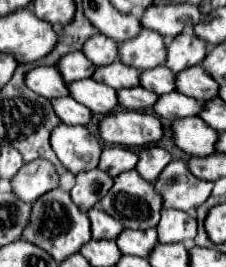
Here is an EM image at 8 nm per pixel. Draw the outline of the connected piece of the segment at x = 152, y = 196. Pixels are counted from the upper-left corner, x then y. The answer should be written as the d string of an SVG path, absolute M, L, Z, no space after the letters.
M132 169L114 177L112 189L98 201L100 209L128 229L156 227L160 219L160 197L152 185Z

